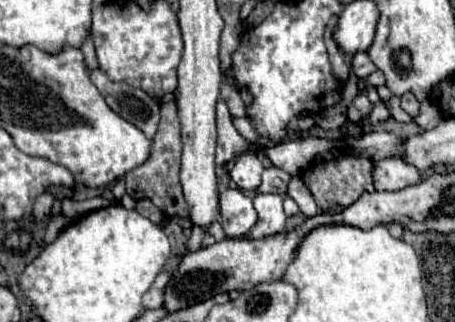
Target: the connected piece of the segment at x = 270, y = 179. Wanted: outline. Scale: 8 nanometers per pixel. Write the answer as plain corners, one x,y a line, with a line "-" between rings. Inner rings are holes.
275,166
265,168
259,192
263,192
263,194
285,194
287,180
289,180
289,176
283,170
277,170

